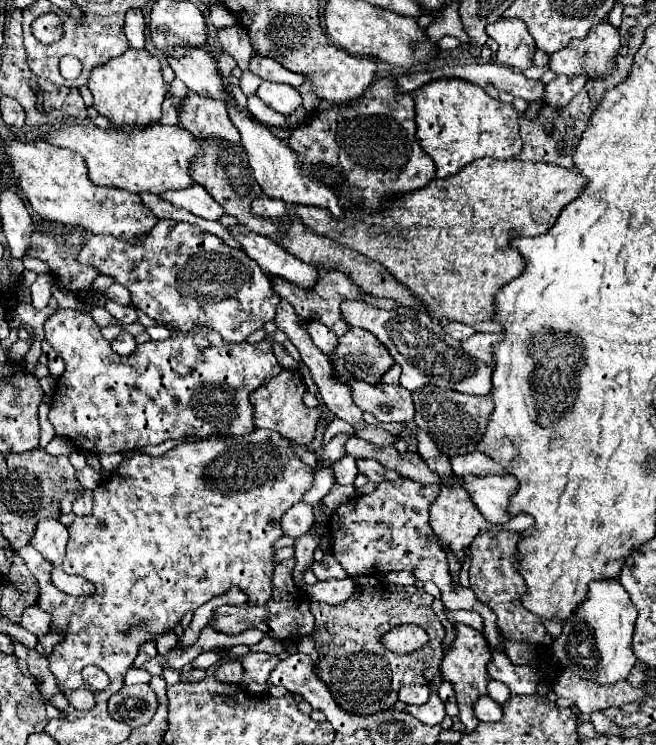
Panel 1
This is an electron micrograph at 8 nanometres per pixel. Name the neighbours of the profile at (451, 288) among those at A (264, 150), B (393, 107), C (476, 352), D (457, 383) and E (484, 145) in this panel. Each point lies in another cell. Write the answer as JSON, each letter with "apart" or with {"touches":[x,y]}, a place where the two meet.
{"A":{"touches":[320,207]},"B":{"touches":[395,194]},"C":{"touches":[487,332]},"D":{"touches":[430,314]},"E":{"touches":[476,160]}}

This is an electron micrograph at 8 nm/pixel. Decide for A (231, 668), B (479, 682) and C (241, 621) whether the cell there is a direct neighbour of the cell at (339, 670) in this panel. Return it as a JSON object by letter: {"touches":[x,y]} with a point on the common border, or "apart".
{"A":"apart","B":{"touches":[440,664]},"C":{"touches":[313,618]}}

